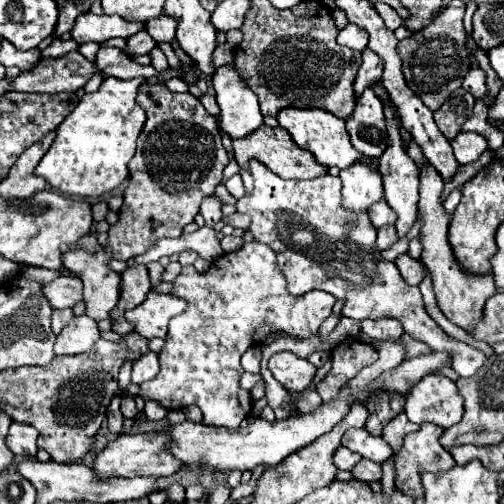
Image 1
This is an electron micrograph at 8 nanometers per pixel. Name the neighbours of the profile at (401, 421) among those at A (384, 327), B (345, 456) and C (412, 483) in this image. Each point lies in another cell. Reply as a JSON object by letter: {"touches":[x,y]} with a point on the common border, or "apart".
{"A":"apart","B":"apart","C":{"touches":[405,437]}}

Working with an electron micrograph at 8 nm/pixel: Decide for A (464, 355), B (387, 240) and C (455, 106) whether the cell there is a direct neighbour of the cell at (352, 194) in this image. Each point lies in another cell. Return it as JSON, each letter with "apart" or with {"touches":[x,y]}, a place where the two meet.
{"A":{"touches":[341,202]},"B":"apart","C":"apart"}

